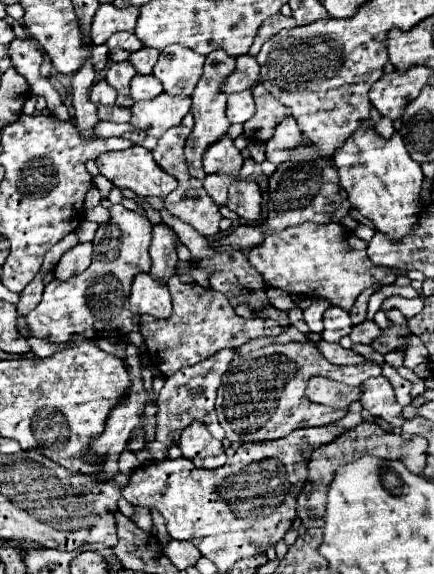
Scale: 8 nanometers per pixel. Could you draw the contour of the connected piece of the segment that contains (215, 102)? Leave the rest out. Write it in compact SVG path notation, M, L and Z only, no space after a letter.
M223 49L219 51L213 51L207 55L205 59L205 67L203 67L203 75L191 95L193 99L193 105L191 105L191 111L193 111L193 117L195 117L195 127L187 139L187 145L185 145L185 157L187 157L187 165L189 165L189 173L197 179L203 179L205 177L205 171L203 171L203 165L201 165L201 157L203 157L203 149L205 145L211 145L213 141L217 141L217 137L225 135L227 129L229 129L229 121L225 119L225 107L227 107L227 93L223 93L223 83L225 79L235 71L235 59L229 57Z

